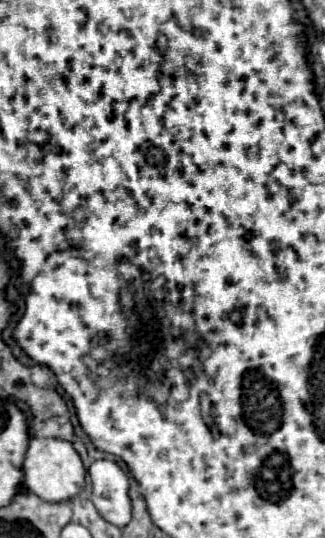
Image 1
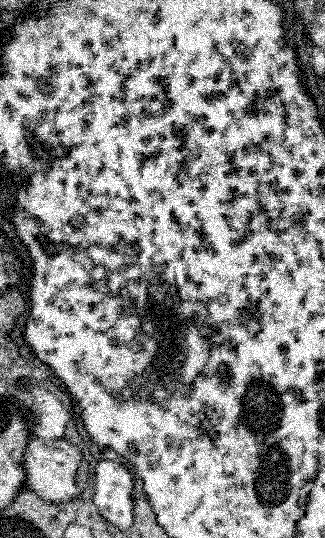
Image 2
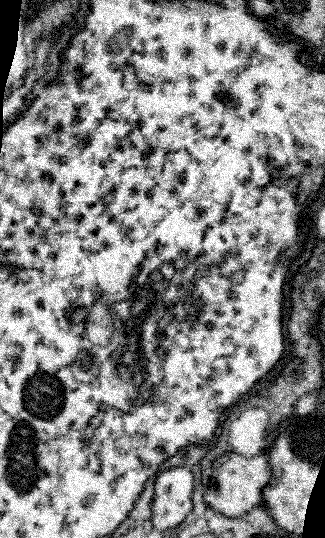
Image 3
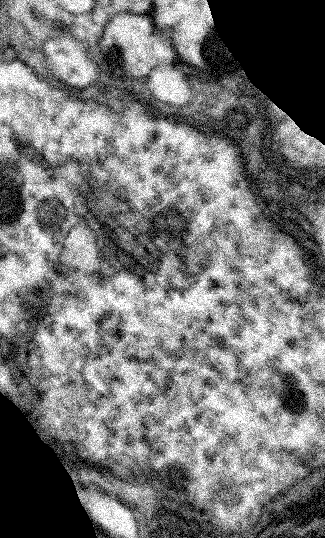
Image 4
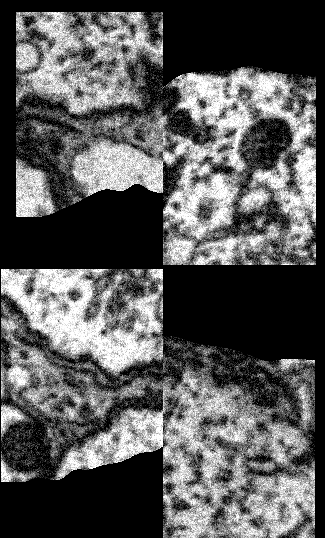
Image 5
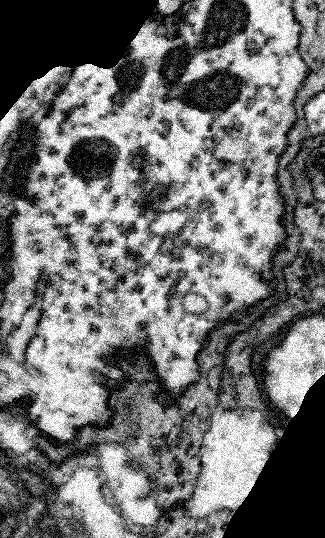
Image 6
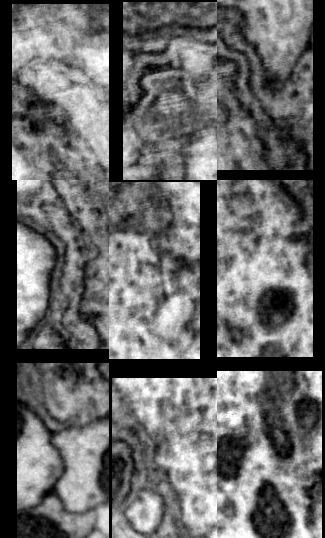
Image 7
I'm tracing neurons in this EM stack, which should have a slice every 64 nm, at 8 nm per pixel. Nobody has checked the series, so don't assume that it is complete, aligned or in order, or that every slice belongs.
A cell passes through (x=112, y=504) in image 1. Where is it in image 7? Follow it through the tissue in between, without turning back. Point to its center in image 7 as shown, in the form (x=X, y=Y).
(x=146, y=514)

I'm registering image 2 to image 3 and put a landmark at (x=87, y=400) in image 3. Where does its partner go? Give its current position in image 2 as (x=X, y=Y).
(x=216, y=410)

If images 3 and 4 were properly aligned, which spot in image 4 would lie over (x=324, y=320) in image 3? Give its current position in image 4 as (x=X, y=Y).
(x=287, y=152)

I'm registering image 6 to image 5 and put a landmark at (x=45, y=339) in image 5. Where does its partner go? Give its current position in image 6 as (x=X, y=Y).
(x=294, y=220)

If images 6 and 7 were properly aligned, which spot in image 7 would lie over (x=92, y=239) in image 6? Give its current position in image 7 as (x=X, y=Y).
(x=224, y=246)

